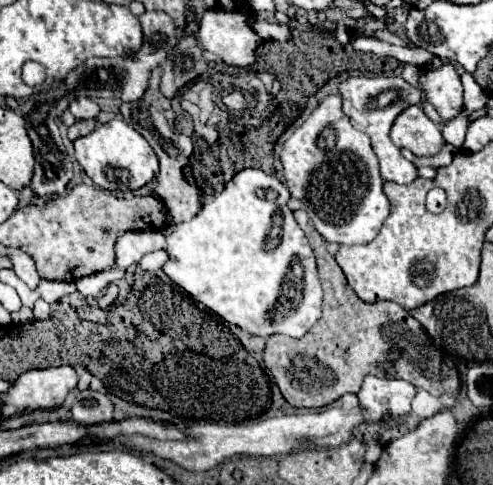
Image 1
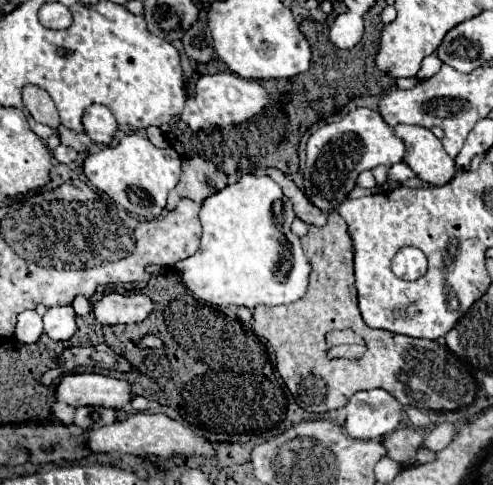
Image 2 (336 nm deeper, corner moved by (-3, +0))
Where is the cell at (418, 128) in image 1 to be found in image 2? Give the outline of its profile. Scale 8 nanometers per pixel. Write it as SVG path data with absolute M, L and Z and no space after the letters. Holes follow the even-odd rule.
M397 125L395 133L405 141L407 147L403 161L421 181L437 187L455 177L455 161L445 153L441 141L429 129L419 125Z

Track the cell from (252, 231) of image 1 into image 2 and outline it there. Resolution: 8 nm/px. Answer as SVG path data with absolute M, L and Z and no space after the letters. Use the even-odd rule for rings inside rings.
M245 173L237 183L227 185L225 189L207 197L201 205L201 245L199 251L175 265L177 273L181 275L187 289L197 297L211 305L231 307L241 305L253 309L257 305L287 305L301 299L307 291L307 279L311 265L303 255L301 241L297 235L291 233L291 223L295 219L293 205L285 197L283 203L281 187L267 175L253 175Z

